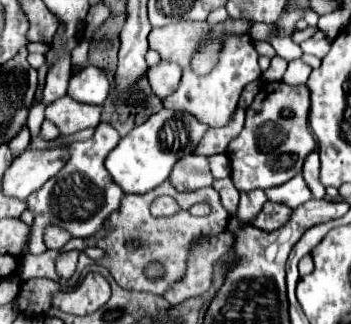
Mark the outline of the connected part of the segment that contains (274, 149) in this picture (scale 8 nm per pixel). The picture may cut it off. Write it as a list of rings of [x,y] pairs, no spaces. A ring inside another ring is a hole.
[[[283,81],[263,83],[253,105],[247,111],[245,127],[233,143],[229,143],[231,179],[239,191],[269,189],[287,183],[301,173],[309,153],[317,143],[307,125],[309,117],[309,89],[307,85],[287,85]]]

